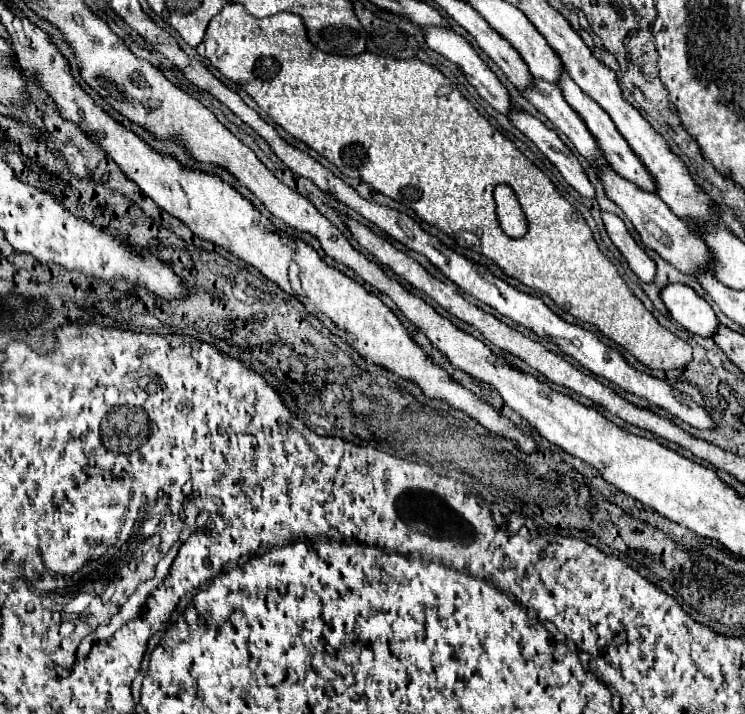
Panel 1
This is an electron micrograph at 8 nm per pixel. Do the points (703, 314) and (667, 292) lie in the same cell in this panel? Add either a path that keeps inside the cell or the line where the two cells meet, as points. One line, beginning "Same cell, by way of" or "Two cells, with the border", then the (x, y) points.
Same cell, by way of (687, 296)

